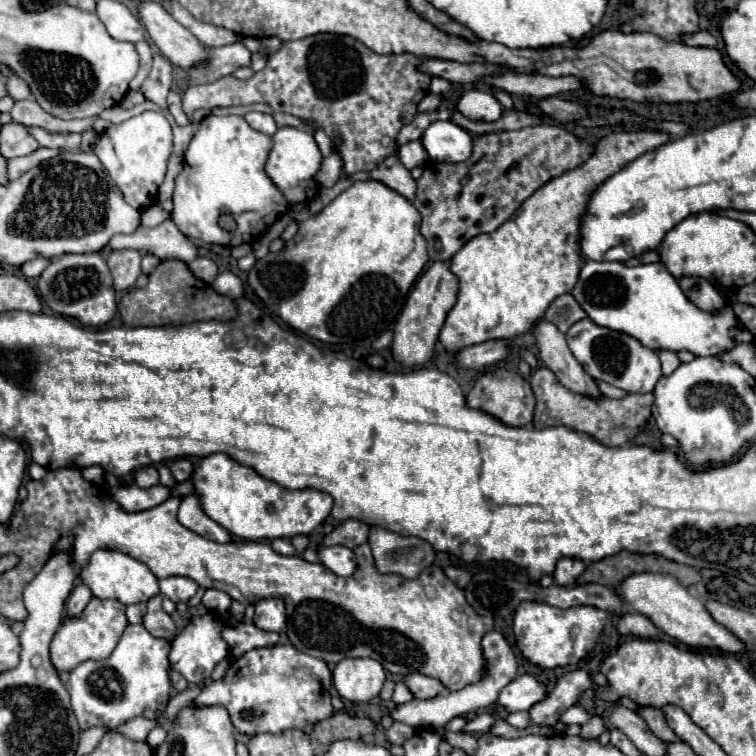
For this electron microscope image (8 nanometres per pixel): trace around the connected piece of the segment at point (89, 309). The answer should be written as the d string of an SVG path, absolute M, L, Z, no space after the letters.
M99 253L61 255L59 259L53 259L47 271L39 277L37 291L55 313L73 317L85 327L105 327L117 311L113 279L105 259Z

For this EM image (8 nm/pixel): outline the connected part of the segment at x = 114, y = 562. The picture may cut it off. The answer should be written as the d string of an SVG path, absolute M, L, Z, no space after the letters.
M109 549L95 551L89 559L89 565L85 569L81 569L81 579L93 591L95 597L117 599L123 605L149 601L151 597L159 595L159 581L151 573L151 569L145 563L141 563L129 555L123 555L119 551L109 551Z

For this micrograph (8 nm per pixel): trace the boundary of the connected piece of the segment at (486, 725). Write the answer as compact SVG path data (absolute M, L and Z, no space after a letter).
M481 713L473 719L469 719L463 729L464 732L487 733L495 722L493 715Z

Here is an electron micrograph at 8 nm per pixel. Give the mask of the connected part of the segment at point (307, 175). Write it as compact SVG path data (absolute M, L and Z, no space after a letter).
M279 127L277 133L273 135L273 149L269 153L265 169L291 205L309 203L317 191L315 173L319 171L321 161L323 161L321 151L309 131L303 131L297 127Z

